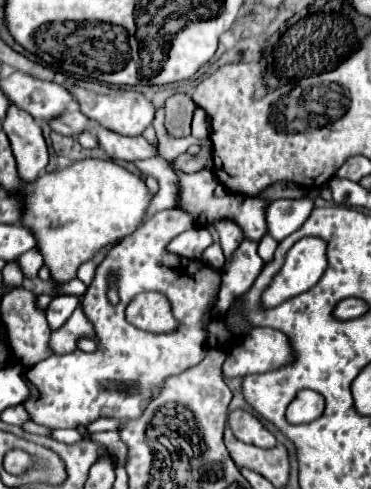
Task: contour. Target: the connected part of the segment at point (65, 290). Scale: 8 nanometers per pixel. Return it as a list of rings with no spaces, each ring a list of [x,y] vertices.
[[[74,278],[69,282],[60,283],[58,286],[58,291],[62,295],[83,295],[87,291],[87,286],[80,281],[78,278]]]

